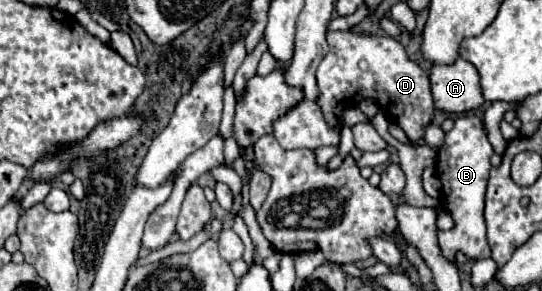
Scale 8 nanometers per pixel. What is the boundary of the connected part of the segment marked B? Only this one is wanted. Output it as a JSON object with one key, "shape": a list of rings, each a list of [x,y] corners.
{"shape":[[[465,114],[455,120],[455,126],[445,134],[445,142],[437,154],[437,172],[443,182],[443,206],[455,220],[455,228],[441,232],[437,230],[437,242],[447,262],[455,262],[455,254],[463,252],[467,258],[489,258],[489,242],[485,238],[485,188],[491,170],[493,146],[483,132],[483,122],[475,114]]]}

